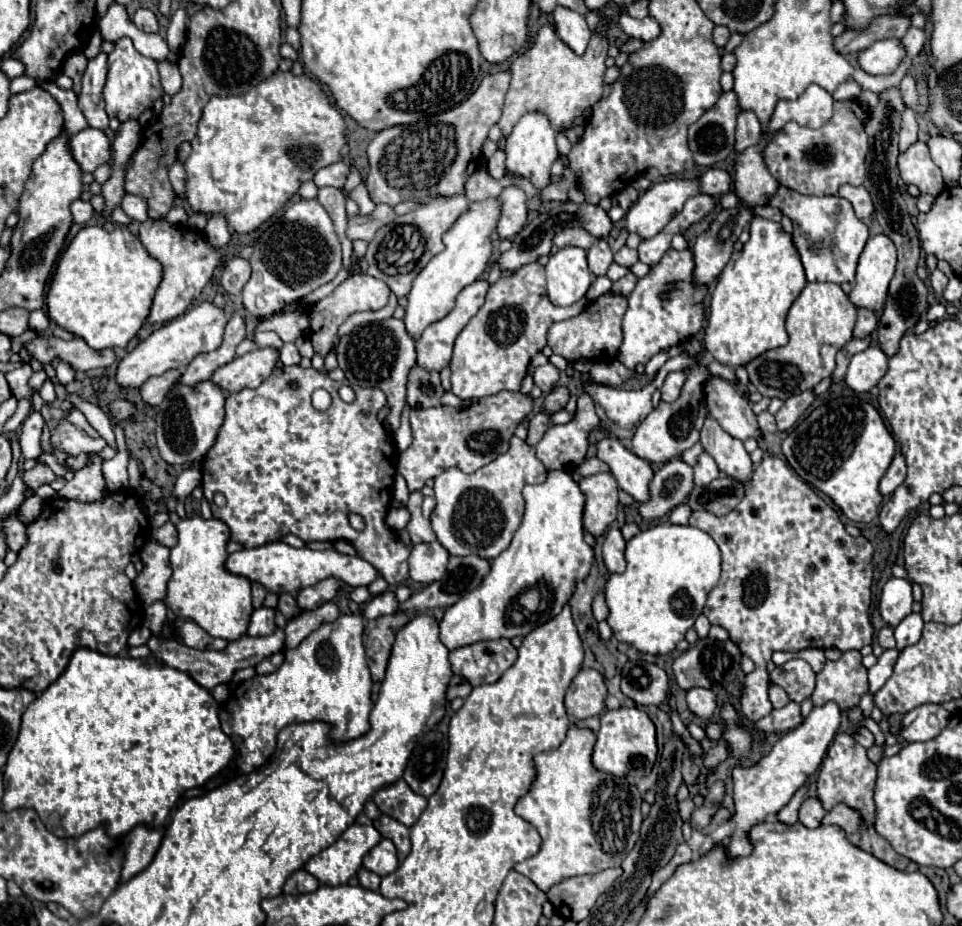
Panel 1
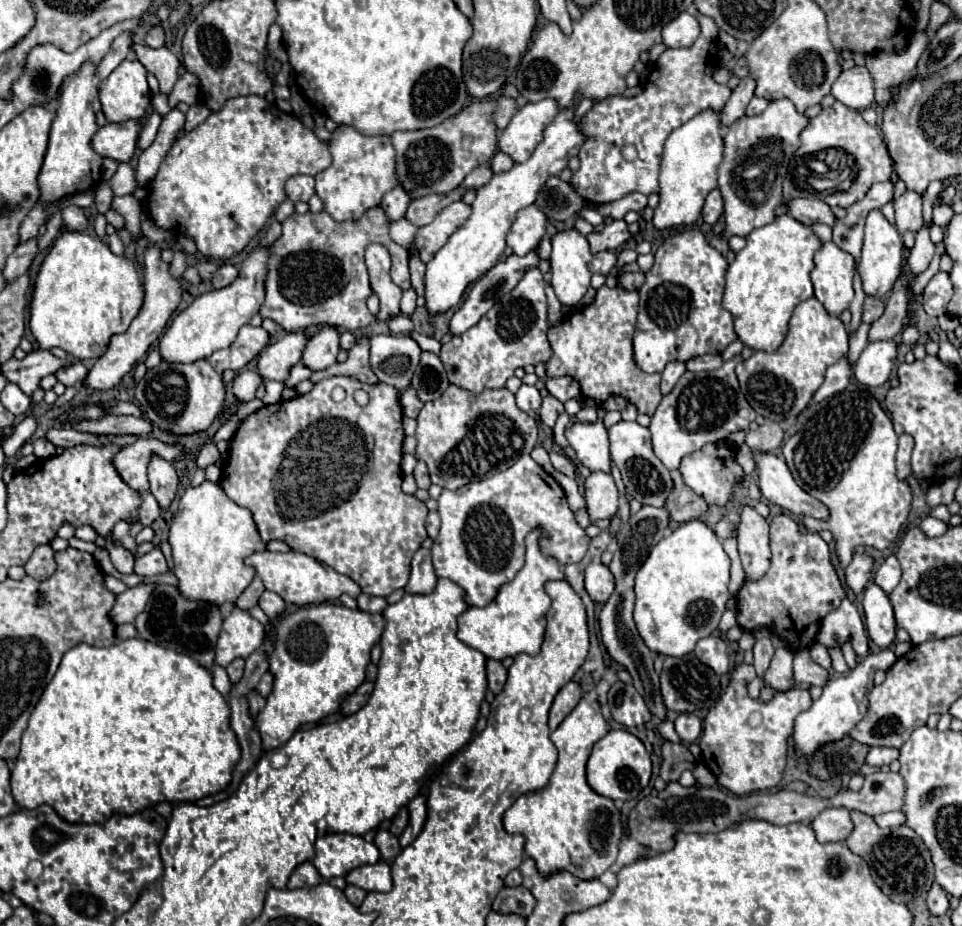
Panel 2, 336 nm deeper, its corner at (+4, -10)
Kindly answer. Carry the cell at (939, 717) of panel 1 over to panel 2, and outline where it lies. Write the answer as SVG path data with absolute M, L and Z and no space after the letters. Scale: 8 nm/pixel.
M878 746L878 748L870 748L870 752L866 756L866 764L880 768L880 766L888 766L896 758L898 758L898 750L894 750L894 748L880 748Z

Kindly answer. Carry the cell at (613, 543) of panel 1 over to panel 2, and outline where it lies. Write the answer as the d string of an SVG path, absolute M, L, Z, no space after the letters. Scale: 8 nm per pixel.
M592 560L592 564L586 568L584 586L596 604L604 604L614 592L614 576L600 560Z

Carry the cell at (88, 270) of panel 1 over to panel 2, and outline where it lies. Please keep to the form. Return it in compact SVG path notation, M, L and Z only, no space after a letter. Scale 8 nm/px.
M62 232L36 274L30 302L30 330L42 350L62 348L82 362L98 360L114 334L126 332L144 300L134 264L110 252L96 236Z

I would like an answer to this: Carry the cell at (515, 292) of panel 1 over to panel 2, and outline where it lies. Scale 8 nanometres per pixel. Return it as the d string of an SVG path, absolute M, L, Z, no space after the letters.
M530 268L518 286L502 296L476 326L442 344L440 358L448 380L472 394L480 394L486 388L504 388L506 380L514 376L514 370L524 364L546 362L552 356L552 348L546 338L546 314L548 306L542 272L538 268Z

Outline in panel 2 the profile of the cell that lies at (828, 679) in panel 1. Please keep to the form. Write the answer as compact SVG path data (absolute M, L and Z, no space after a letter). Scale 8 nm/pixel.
M802 648L794 656L794 678L798 684L808 682L814 686L824 686L828 682L828 672L810 658L806 648Z

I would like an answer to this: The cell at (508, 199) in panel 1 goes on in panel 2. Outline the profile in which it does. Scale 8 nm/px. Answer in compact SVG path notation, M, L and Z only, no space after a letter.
M532 204L518 212L506 242L516 256L526 256L530 250L538 246L544 234L546 234L546 216L544 212L540 212L540 208L536 208L536 204Z

